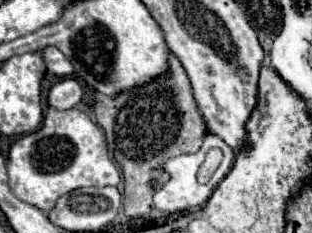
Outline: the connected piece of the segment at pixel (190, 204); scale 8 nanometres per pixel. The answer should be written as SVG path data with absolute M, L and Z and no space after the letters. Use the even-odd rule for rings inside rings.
M208 134L208 136L204 138L202 148L200 148L198 152L194 152L194 154L184 154L184 156L176 156L176 158L168 160L168 164L164 164L164 170L168 170L168 174L170 174L170 182L168 182L162 190L158 190L158 192L154 194L154 206L156 206L156 210L162 210L162 212L166 212L166 214L172 214L172 212L186 212L186 210L190 210L190 208L194 208L194 206L204 206L204 202L208 200L208 196L210 196L210 194L214 192L214 188L220 184L220 180L230 172L232 164L234 164L234 152L232 152L232 148L230 148L222 138ZM210 148L220 148L220 150L224 152L224 160L222 160L222 164L218 166L218 170L214 172L214 176L212 176L212 180L210 180L208 184L198 184L196 172L198 172L198 166L202 164L202 152L208 152Z

